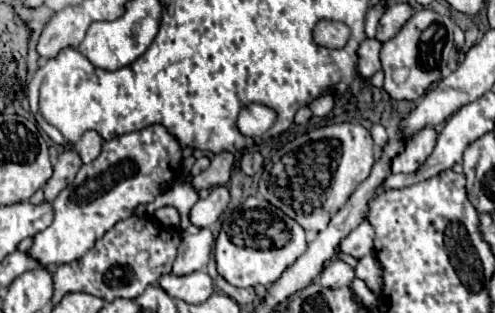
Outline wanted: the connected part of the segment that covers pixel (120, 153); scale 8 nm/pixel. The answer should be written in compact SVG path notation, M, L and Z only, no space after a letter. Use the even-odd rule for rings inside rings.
M154 124L144 130L130 132L130 134L104 142L102 154L94 162L84 164L76 176L76 182L72 182L68 188L64 188L56 196L56 200L52 202L54 222L46 230L42 230L34 236L34 244L28 250L28 256L34 258L36 262L40 262L40 266L46 270L50 270L50 266L64 266L64 264L70 264L70 262L82 258L96 244L98 238L102 238L110 228L114 228L114 224L118 220L132 216L136 206L152 202L156 198L156 194L160 194L160 190L164 192L168 186L172 186L172 182L176 180L174 168L178 168L178 172L180 172L180 162L182 162L182 150L180 150L176 138L168 136L168 130L160 124Z

